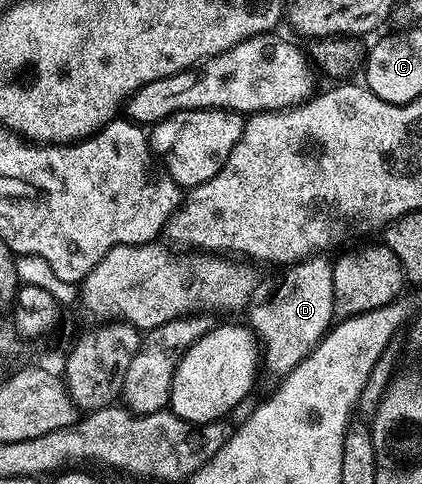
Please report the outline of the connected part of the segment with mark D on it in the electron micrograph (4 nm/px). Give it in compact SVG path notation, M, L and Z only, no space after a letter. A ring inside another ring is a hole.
M326 256L291 265L274 296L249 311L249 325L264 349L264 366L277 376L295 370L311 354L335 321L333 316L333 265Z

